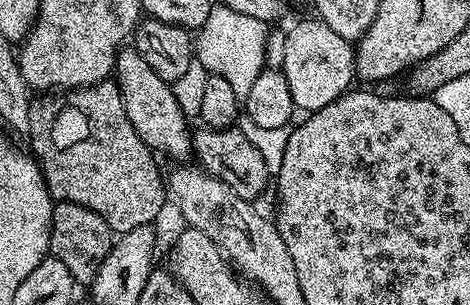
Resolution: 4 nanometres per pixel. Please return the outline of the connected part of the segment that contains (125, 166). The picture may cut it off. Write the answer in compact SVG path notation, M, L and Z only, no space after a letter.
M105 80L93 86L44 92L33 97L26 137L32 141L31 153L39 162L46 188L56 202L82 204L98 212L98 216L102 216L102 220L106 220L108 227L117 235L130 232L130 228L151 226L157 221L155 218L166 199L166 178L156 167L153 151L141 140L138 132L134 132L134 124L130 124L130 116L126 116L120 88L115 81Z

